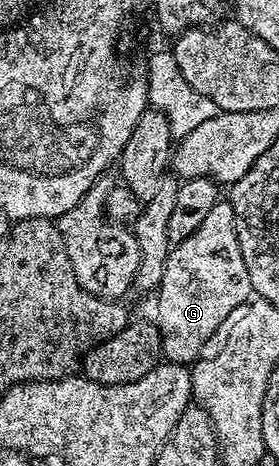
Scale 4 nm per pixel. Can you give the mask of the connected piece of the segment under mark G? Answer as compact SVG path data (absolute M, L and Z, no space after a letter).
M221 200L205 216L205 221L193 236L174 243L171 255L165 264L165 276L161 276L157 287L159 299L155 302L154 321L159 328L163 341L163 358L169 362L191 364L204 353L203 345L214 339L215 333L221 328L225 316L233 312L241 304L245 304L253 294L249 272L245 268L245 260L241 256L241 244L237 240L235 213L230 201Z

